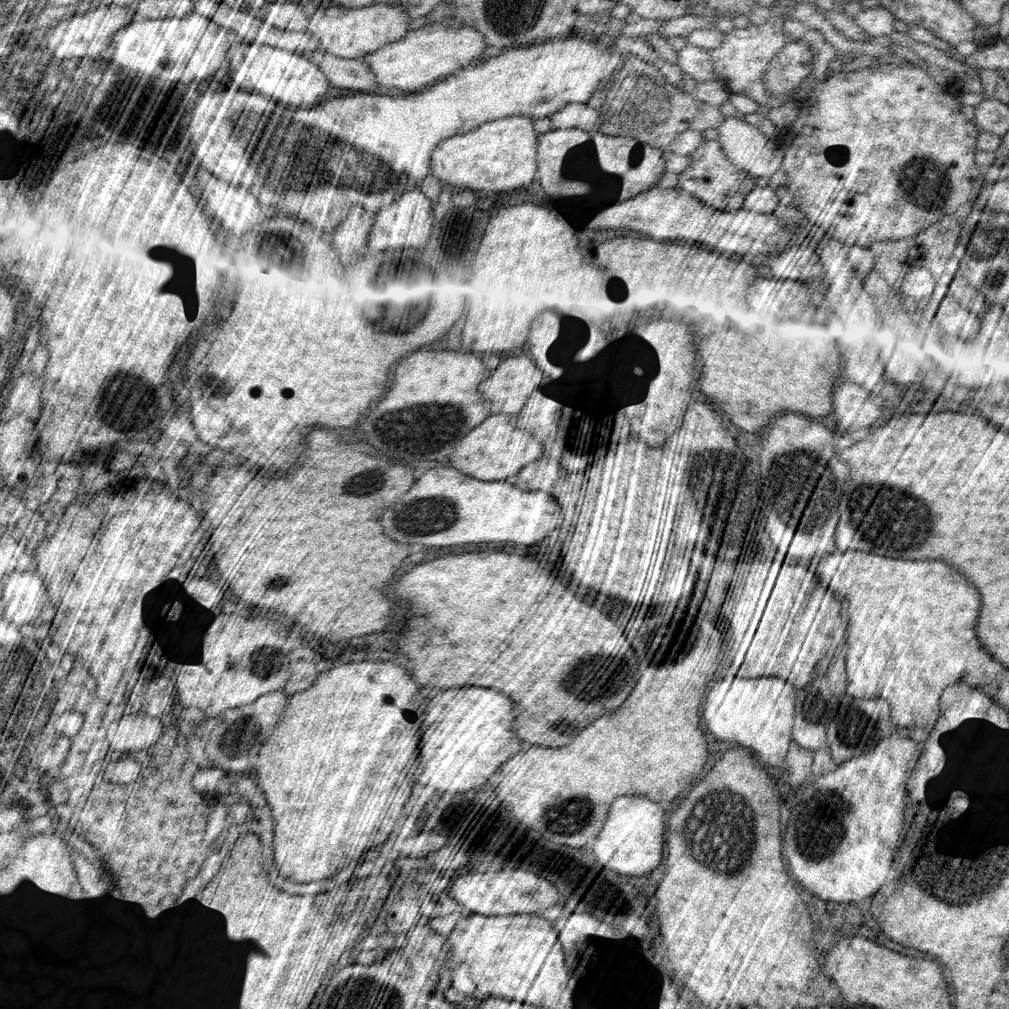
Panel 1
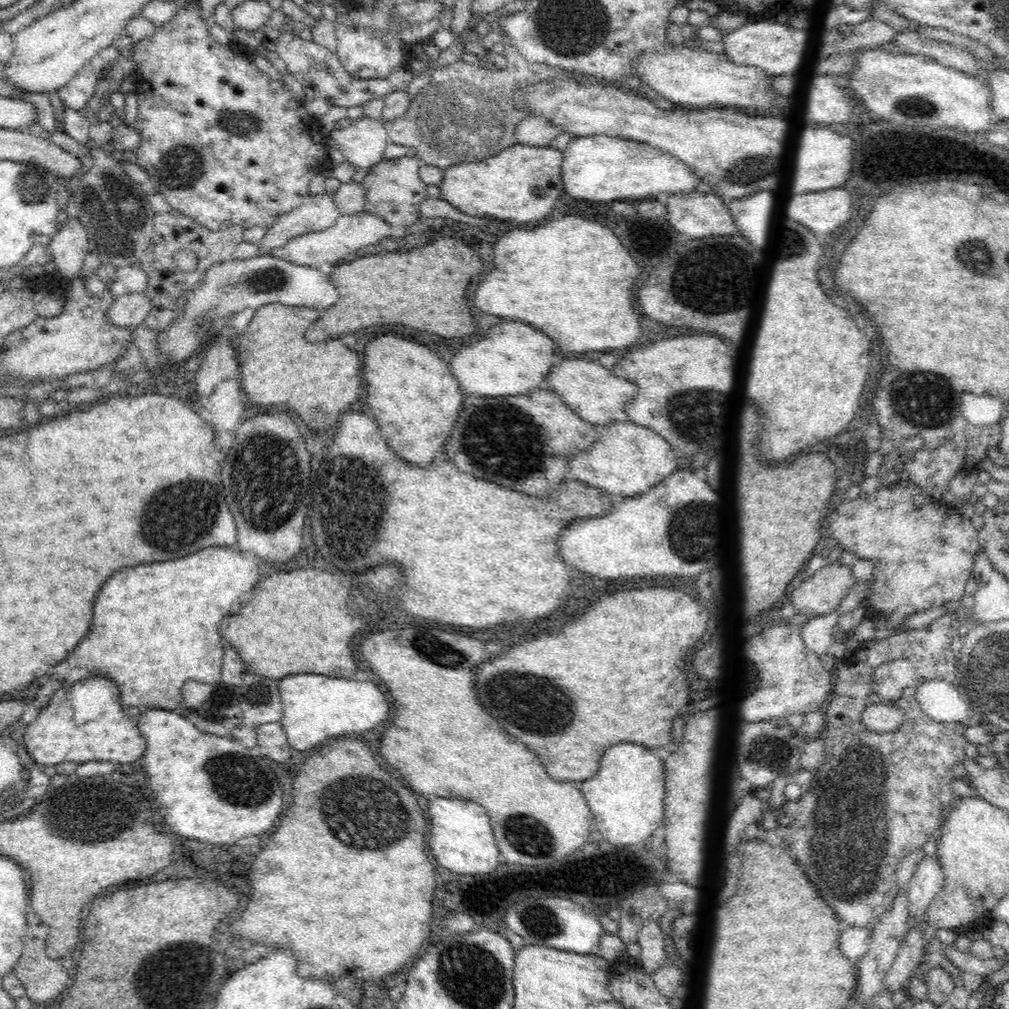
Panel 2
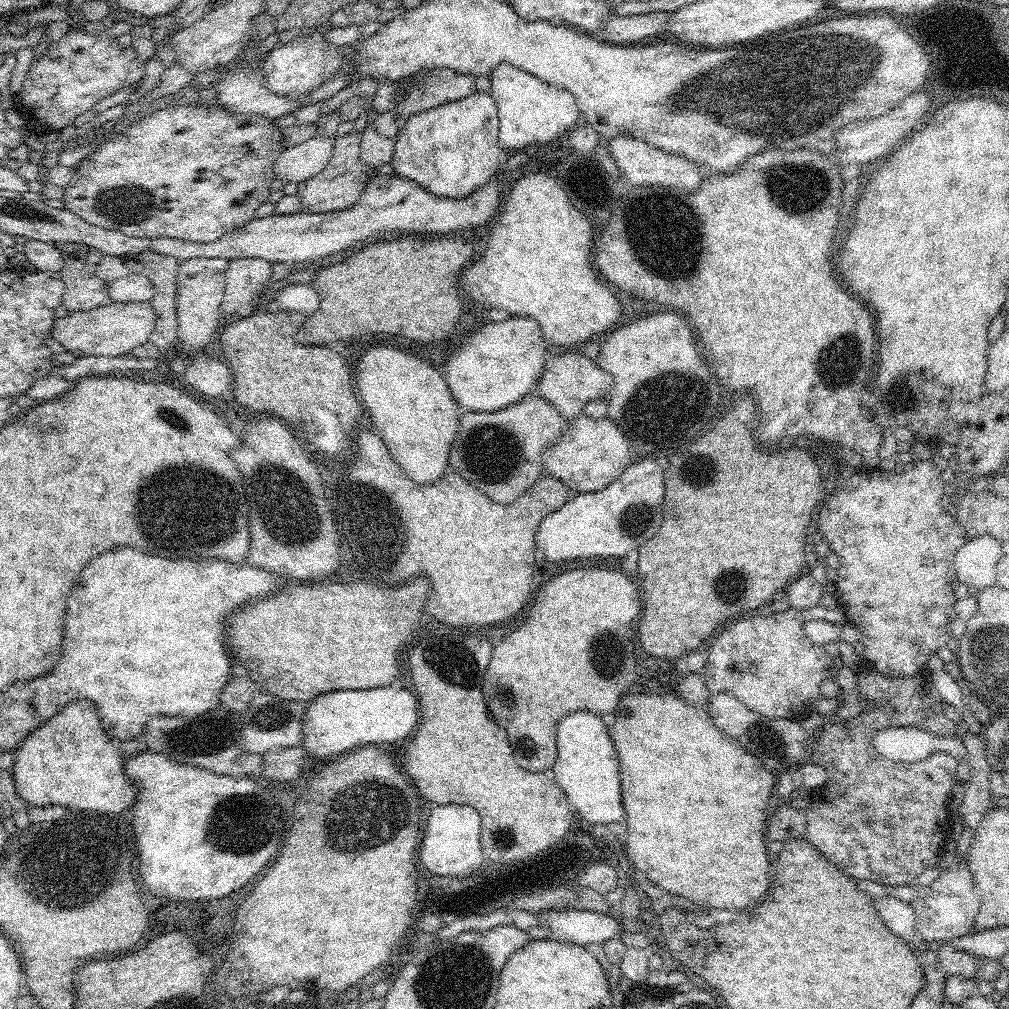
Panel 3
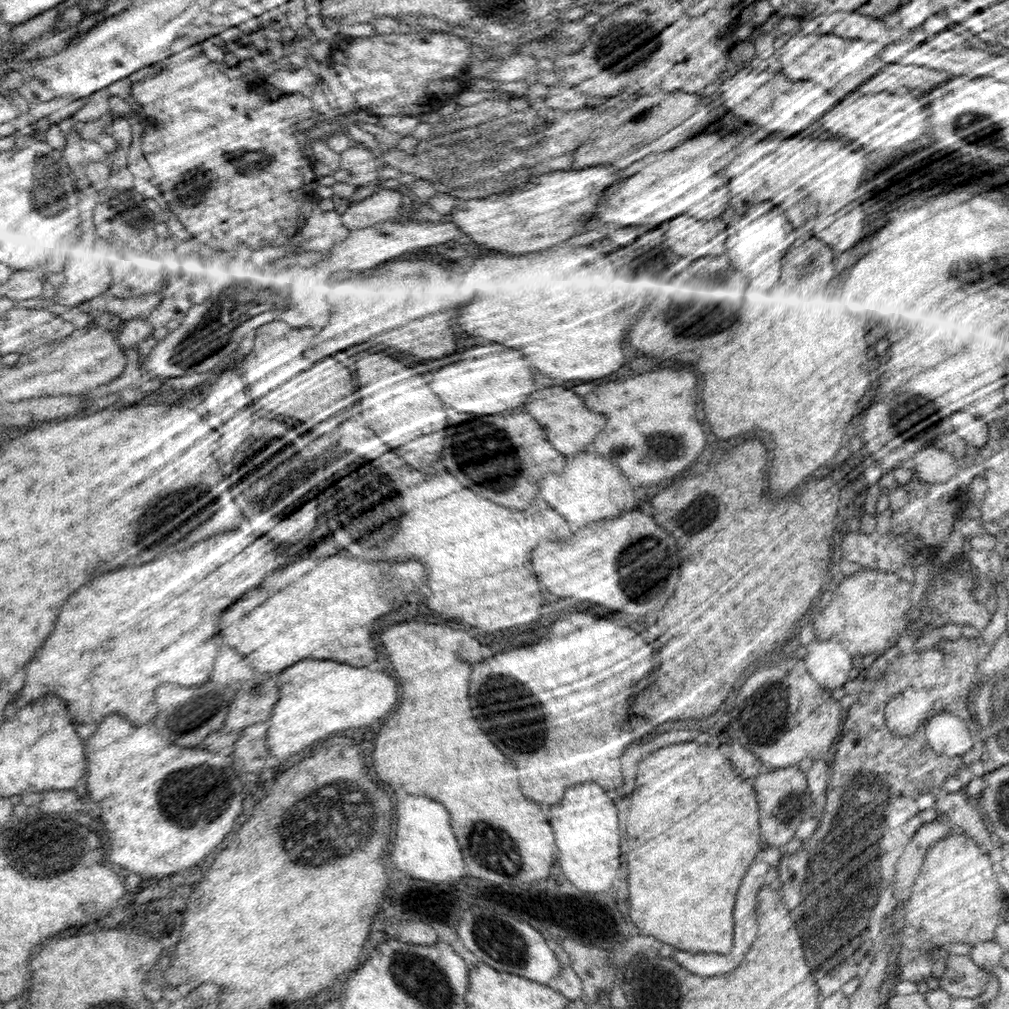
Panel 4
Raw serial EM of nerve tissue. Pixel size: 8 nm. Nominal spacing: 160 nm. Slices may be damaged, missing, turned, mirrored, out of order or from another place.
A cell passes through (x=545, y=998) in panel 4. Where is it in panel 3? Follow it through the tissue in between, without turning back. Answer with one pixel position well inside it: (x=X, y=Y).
(x=554, y=982)

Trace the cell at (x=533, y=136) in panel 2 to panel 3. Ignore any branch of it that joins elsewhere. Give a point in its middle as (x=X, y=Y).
(x=443, y=85)

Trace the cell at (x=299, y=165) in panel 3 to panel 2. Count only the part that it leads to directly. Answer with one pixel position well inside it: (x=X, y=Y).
(x=362, y=144)

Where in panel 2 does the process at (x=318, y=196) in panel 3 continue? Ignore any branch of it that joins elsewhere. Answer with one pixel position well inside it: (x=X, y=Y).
(x=395, y=188)

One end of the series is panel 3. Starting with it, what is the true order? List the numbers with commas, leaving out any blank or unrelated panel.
3, 1, 2, 4

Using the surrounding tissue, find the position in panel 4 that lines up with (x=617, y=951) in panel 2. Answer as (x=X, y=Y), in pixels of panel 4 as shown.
(x=589, y=997)

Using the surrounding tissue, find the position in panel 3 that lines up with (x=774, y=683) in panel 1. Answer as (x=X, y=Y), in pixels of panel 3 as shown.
(x=333, y=693)

